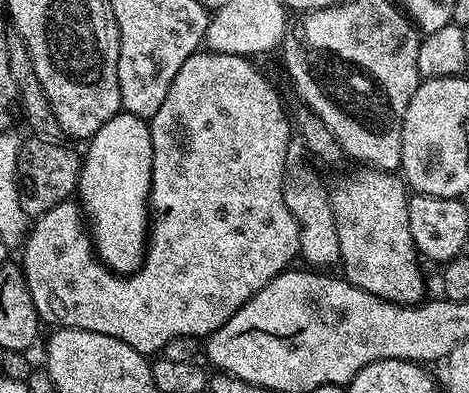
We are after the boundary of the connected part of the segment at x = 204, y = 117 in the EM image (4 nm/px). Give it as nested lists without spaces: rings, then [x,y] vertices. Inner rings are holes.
[[[199,50],[192,57],[188,57],[184,65],[180,65],[180,73],[176,73],[168,89],[168,97],[164,97],[164,105],[160,105],[160,109],[156,109],[156,113],[148,121],[150,135],[154,138],[154,164],[148,204],[146,258],[142,260],[142,265],[137,271],[129,275],[119,275],[96,257],[83,208],[77,202],[67,201],[56,205],[56,209],[48,209],[48,213],[33,220],[26,242],[20,251],[20,266],[28,289],[32,293],[32,301],[38,310],[39,320],[43,324],[55,323],[53,326],[58,329],[75,327],[92,333],[104,333],[108,337],[124,341],[124,345],[132,345],[132,349],[136,349],[141,355],[150,357],[158,353],[153,351],[160,350],[169,339],[182,339],[185,335],[210,336],[216,329],[220,329],[220,325],[227,323],[253,295],[260,293],[260,289],[264,289],[268,281],[272,281],[281,271],[287,270],[293,264],[290,263],[293,259],[299,258],[301,229],[296,217],[284,203],[283,195],[285,151],[292,132],[288,111],[282,108],[282,99],[278,96],[277,89],[250,63],[253,62],[241,55],[220,55],[214,51]]]

